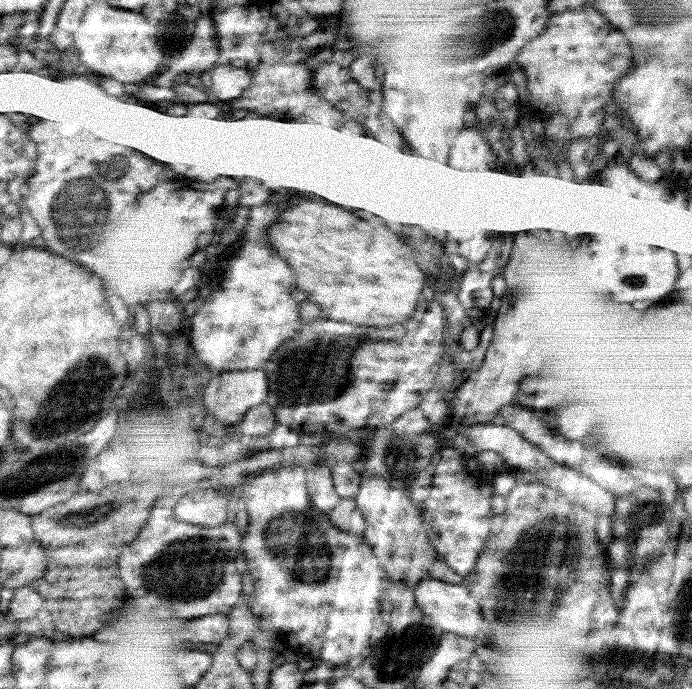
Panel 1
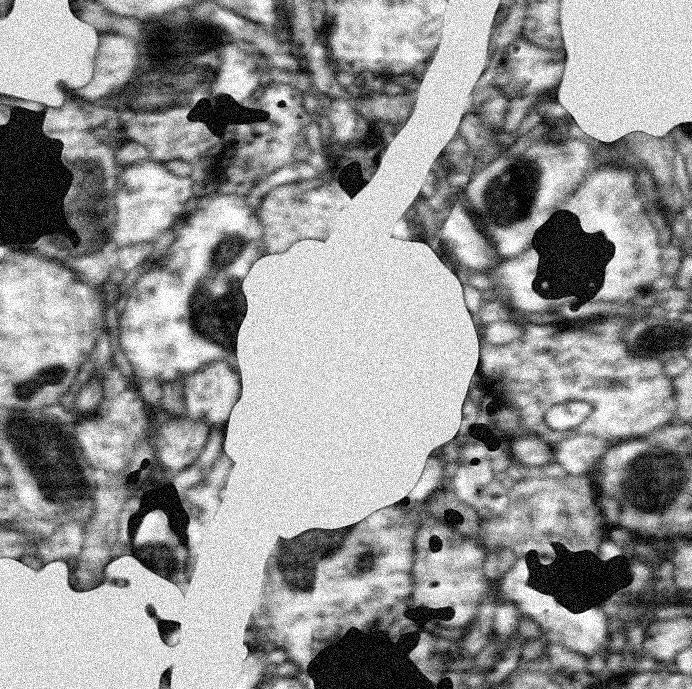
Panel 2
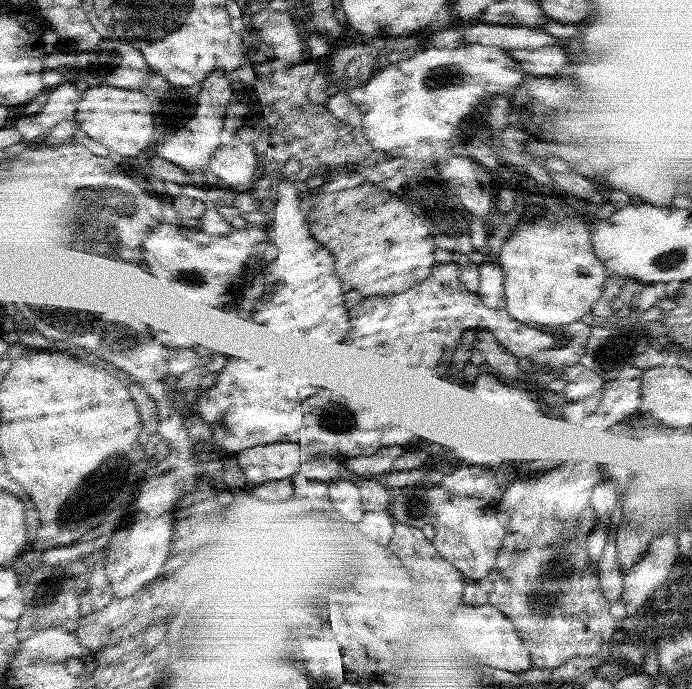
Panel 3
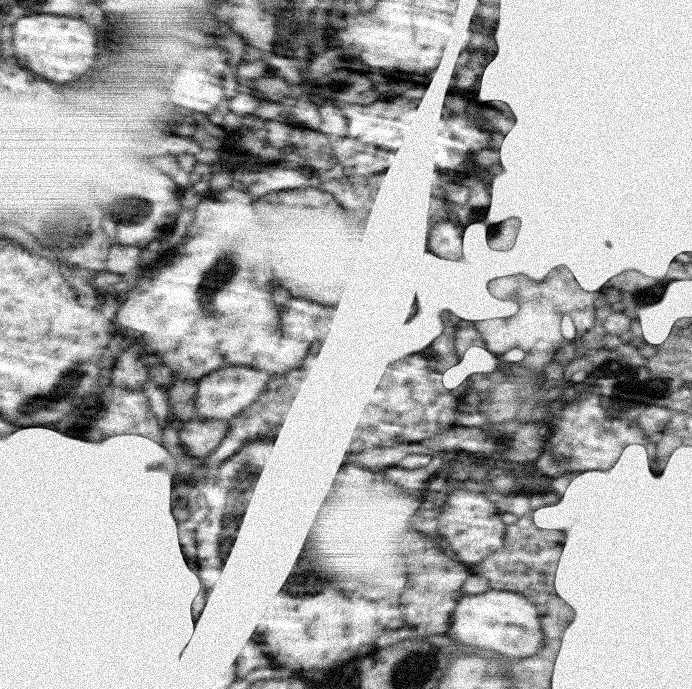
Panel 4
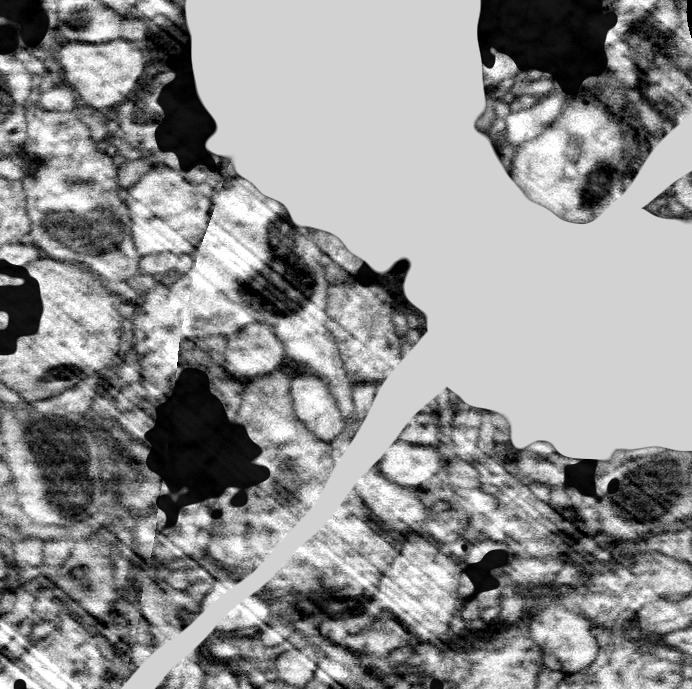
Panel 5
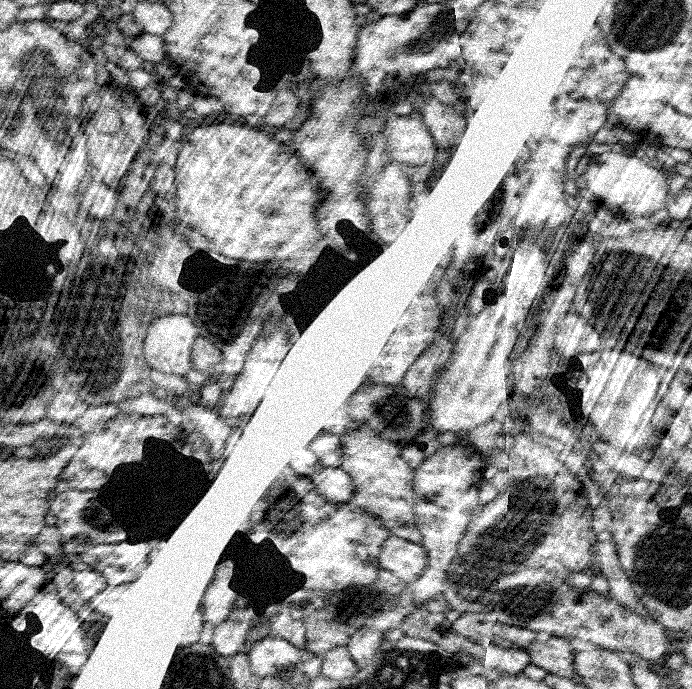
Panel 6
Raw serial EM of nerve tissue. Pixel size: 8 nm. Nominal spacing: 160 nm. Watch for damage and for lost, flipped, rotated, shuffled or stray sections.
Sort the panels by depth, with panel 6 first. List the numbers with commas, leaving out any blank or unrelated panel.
6, 1, 3, 4, 2, 5

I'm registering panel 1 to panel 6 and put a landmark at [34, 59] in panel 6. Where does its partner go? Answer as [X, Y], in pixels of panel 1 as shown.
[109, 174]

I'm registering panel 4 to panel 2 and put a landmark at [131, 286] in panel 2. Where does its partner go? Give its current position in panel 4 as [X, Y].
[126, 286]

